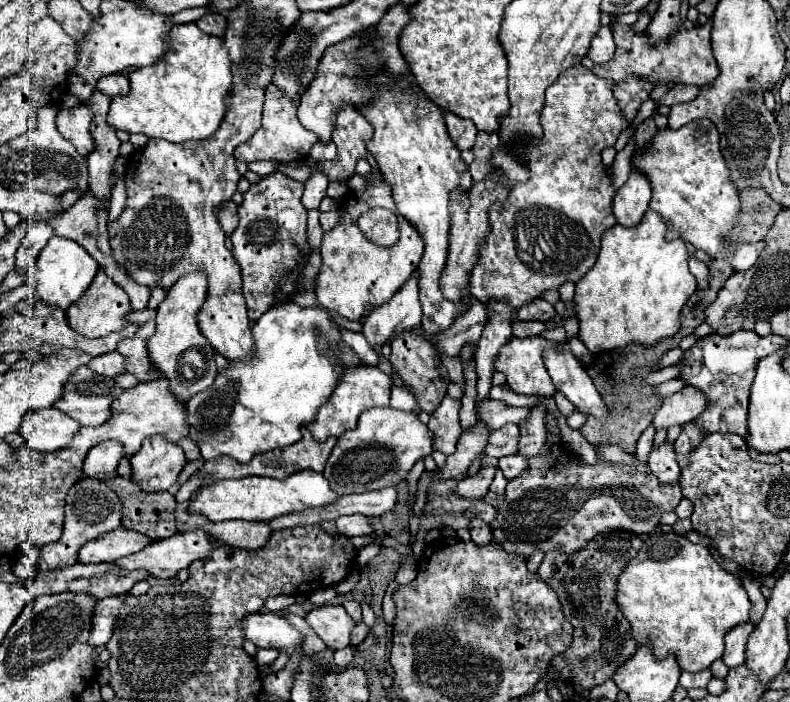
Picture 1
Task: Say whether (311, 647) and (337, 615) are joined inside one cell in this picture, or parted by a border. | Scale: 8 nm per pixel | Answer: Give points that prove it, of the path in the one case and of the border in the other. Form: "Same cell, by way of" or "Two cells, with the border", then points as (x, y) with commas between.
Two cells, with the border (305, 618), (307, 624), (325, 642), (328, 649)

